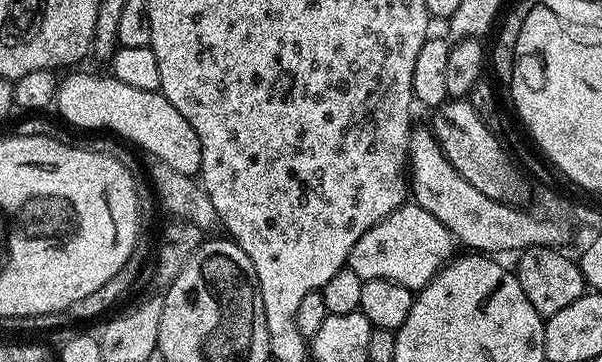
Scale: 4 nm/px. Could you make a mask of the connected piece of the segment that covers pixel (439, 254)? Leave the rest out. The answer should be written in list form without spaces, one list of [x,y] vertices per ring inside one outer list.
[[[406,203],[387,219],[373,225],[351,247],[347,267],[359,275],[361,281],[391,279],[403,287],[420,291],[454,256],[455,238],[451,230],[443,227],[431,211],[423,211],[415,203]]]

